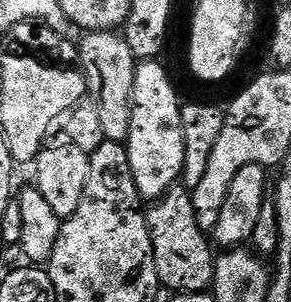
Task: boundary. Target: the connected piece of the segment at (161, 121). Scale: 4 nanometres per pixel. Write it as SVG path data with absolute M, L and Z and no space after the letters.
M156 59L144 60L138 64L130 103L130 133L124 141L136 190L146 202L159 200L169 188L175 187L181 181L178 179L186 172L182 129L183 101L178 100L178 92L162 63L161 59Z

